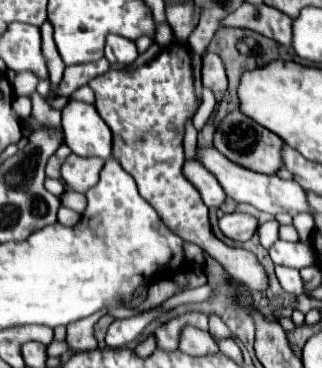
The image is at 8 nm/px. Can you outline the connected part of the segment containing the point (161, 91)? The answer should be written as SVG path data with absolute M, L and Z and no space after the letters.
M172 43L150 63L130 73L108 71L92 79L90 87L98 99L96 109L112 131L112 157L134 177L140 195L152 203L166 227L184 241L202 247L202 251L216 259L236 281L242 281L246 287L268 289L268 275L254 253L242 247L228 247L214 237L208 207L202 203L202 197L192 183L182 175L184 123L196 111L190 49Z

